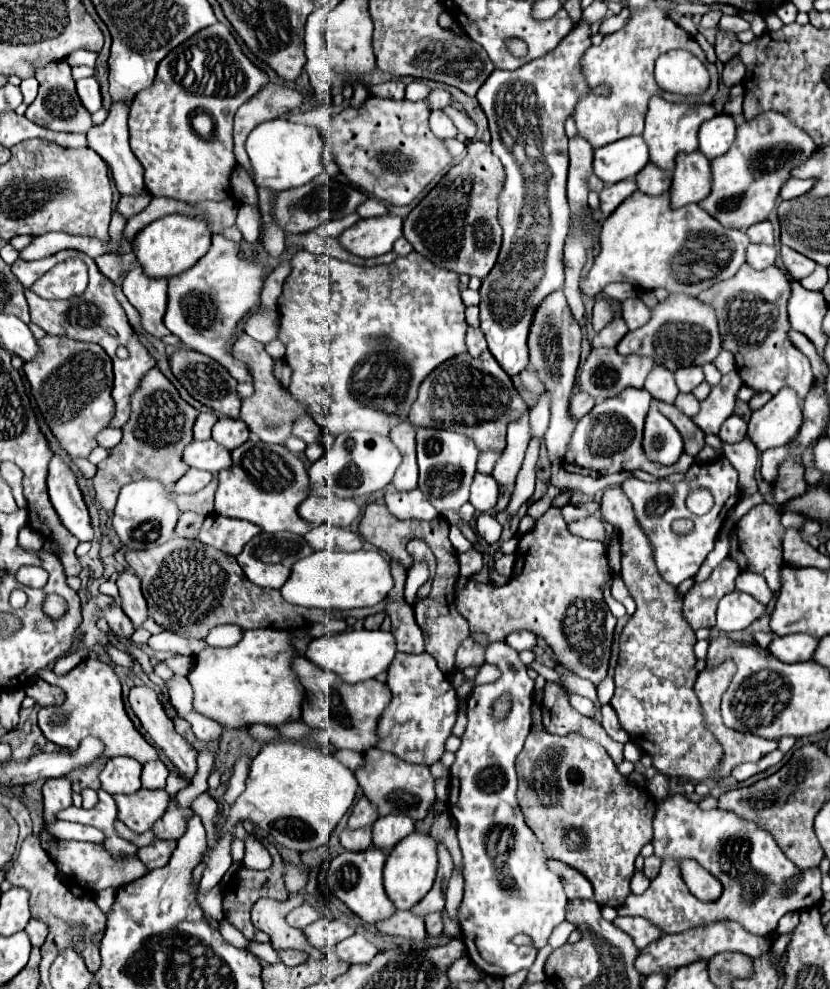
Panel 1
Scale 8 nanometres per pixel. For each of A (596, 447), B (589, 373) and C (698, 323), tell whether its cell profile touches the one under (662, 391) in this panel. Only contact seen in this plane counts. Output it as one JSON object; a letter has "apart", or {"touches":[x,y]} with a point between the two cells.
{"A":{"touches":[648,392]},"B":{"touches":[647,376]},"C":{"touches":[665,367]}}

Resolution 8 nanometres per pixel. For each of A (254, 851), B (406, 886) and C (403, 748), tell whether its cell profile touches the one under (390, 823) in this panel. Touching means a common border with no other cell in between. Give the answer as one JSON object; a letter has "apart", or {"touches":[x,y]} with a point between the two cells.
{"A":"apart","B":{"touches":[400,840]},"C":"apart"}

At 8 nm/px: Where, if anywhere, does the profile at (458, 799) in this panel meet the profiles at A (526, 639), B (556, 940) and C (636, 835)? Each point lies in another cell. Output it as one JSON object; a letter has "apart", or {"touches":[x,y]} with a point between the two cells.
{"A":{"touches":[510,647]},"B":{"touches":[554,929]},"C":{"touches":[526,821]}}

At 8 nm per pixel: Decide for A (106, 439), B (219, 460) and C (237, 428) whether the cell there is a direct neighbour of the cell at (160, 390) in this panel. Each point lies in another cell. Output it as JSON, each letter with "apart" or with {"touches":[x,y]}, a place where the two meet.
{"A":{"touches":[120,439]},"B":{"touches":[183,452]},"C":"apart"}

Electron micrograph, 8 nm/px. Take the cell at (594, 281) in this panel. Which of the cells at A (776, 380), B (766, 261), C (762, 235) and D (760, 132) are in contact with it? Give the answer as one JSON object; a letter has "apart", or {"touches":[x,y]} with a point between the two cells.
{"A":{"touches":[723,279]},"B":{"touches":[746,252]},"C":{"touches":[748,237]},"D":{"touches":[718,220]}}

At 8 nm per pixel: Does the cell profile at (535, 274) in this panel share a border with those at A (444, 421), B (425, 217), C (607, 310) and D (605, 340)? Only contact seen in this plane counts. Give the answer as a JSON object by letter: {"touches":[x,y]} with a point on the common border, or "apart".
{"A":{"touches":[498,362]},"B":{"touches":[498,208]},"C":"apart","D":"apart"}

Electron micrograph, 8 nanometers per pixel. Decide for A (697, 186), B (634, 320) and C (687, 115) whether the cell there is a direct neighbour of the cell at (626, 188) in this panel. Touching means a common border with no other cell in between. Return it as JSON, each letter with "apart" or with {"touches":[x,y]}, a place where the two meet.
{"A":"apart","B":"apart","C":"apart"}

